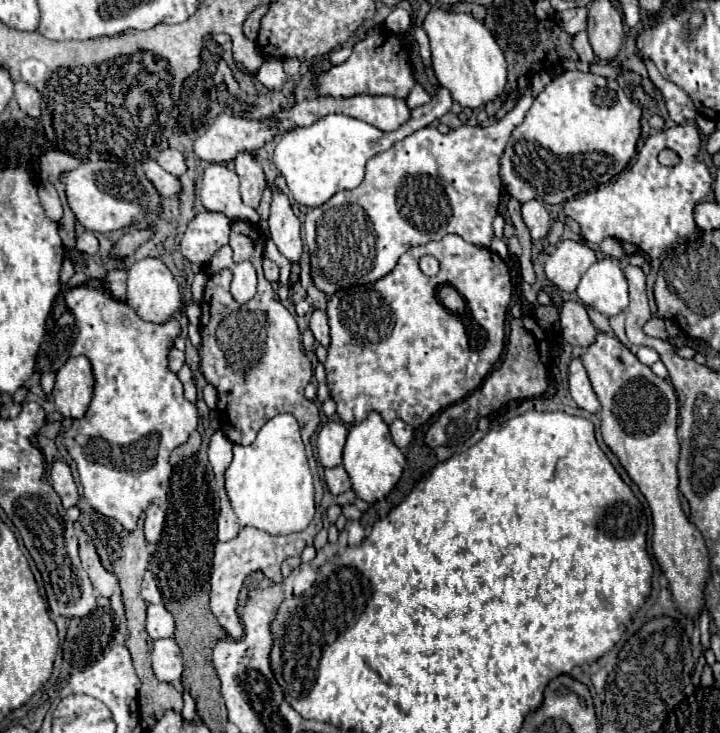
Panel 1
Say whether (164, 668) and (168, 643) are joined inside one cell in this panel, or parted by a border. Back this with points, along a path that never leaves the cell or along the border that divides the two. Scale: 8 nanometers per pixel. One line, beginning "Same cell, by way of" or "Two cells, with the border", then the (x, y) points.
Same cell, by way of (170, 656)

